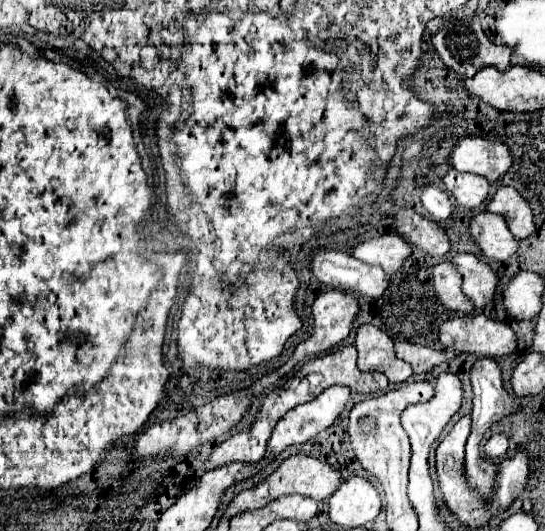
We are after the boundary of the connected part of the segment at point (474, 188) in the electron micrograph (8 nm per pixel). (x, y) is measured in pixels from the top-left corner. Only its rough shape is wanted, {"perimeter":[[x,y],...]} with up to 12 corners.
{"perimeter":[[451,169],[443,177],[447,191],[467,209],[479,207],[489,181]]}

